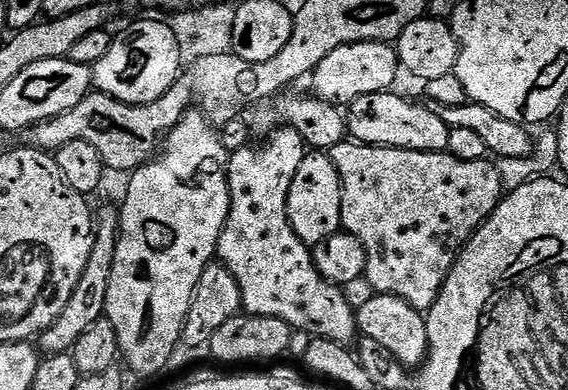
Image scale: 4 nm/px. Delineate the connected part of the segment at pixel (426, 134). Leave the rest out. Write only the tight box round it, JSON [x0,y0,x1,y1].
[345,91,449,153]

